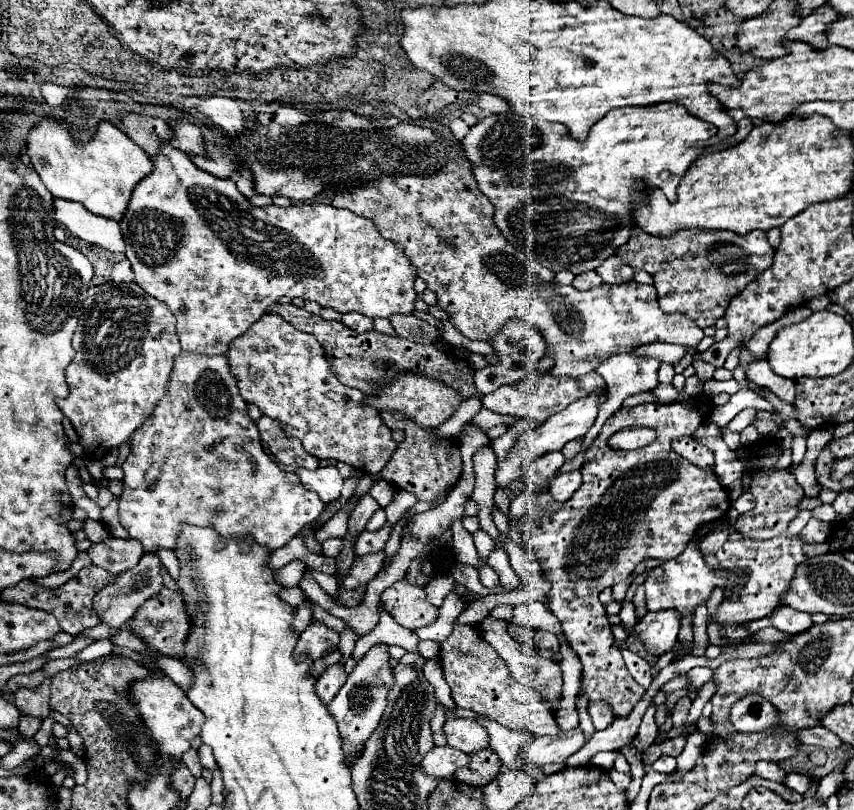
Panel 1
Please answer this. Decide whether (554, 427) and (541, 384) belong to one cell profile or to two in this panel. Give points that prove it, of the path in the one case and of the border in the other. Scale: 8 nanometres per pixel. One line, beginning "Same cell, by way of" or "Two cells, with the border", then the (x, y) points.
Two cells, with the border (537, 426), (543, 425), (552, 415), (563, 411), (569, 404), (572, 404), (572, 401), (580, 400), (582, 397), (587, 397), (593, 392), (602, 395)

